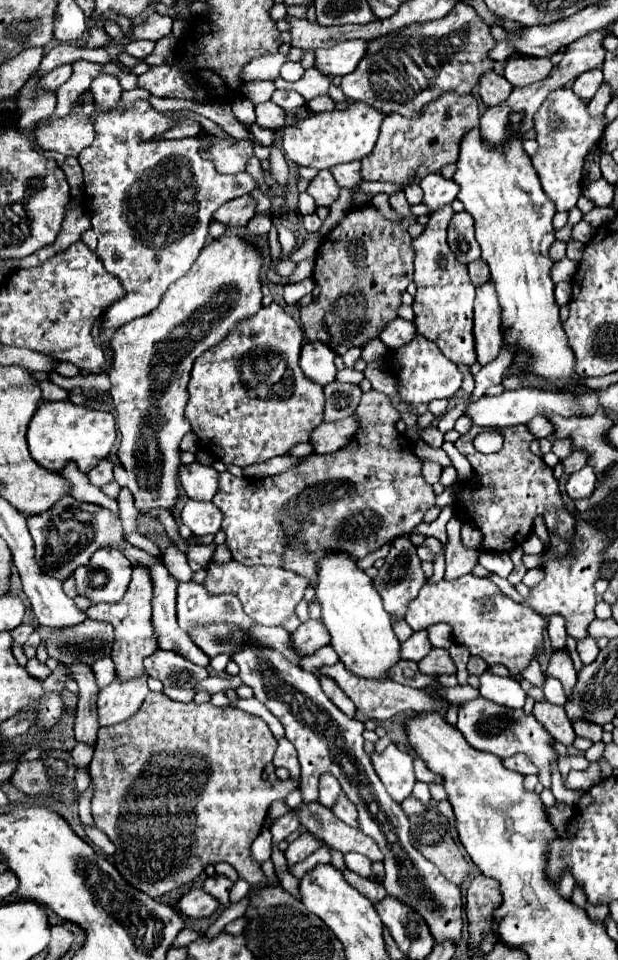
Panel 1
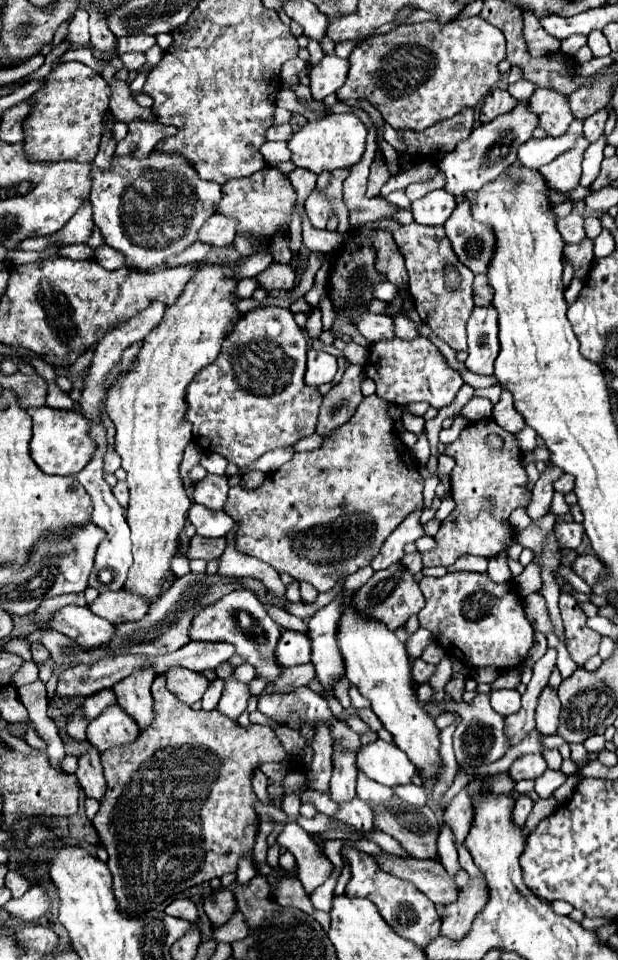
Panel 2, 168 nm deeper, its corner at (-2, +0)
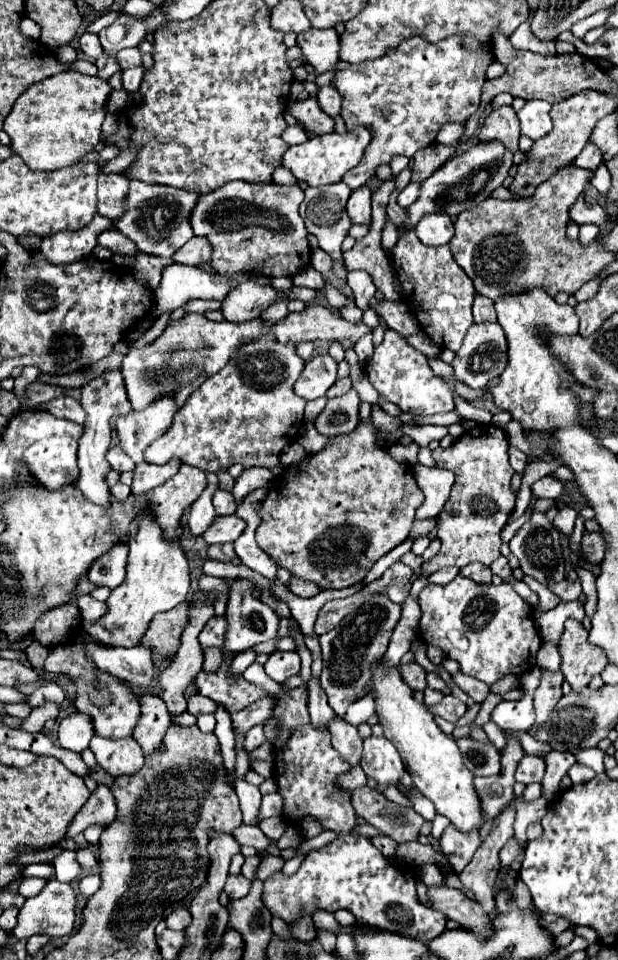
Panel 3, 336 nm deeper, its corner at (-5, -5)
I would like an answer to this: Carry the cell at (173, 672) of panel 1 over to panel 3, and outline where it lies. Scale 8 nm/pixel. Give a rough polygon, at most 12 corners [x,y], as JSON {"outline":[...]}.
{"outline":[[194,693],[188,699],[188,713],[194,717],[216,713],[216,703]]}

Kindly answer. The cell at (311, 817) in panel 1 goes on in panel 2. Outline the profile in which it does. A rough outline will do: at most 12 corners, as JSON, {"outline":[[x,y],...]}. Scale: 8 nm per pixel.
{"outline":[[373,856],[381,870],[409,880],[433,904],[457,900],[437,860]]}

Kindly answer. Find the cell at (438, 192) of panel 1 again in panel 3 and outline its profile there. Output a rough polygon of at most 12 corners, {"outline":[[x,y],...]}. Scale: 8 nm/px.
{"outline":[[426,215],[416,225],[424,245],[446,245],[454,235],[448,215]]}

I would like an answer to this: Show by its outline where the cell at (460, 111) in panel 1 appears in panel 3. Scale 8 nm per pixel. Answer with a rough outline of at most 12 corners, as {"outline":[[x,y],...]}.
{"outline":[[446,123],[436,141],[444,145],[456,145],[462,123]]}

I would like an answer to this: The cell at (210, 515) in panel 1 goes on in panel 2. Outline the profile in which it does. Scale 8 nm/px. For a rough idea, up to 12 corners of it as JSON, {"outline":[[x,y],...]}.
{"outline":[[191,506],[189,522],[205,538],[227,536],[233,518],[223,510]]}

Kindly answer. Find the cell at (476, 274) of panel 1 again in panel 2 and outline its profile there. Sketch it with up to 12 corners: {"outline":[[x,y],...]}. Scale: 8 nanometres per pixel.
{"outline":[[485,274],[475,276],[475,306],[487,306],[493,300],[493,288]]}

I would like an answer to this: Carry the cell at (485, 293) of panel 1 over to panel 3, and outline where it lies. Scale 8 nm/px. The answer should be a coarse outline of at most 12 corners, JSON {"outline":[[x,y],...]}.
{"outline":[[498,323],[472,325],[450,363],[482,389],[508,365]]}

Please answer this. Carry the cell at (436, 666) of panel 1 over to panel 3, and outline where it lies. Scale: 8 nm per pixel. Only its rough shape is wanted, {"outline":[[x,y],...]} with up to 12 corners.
{"outline":[[418,663],[400,665],[400,677],[412,691],[426,689],[426,671]]}

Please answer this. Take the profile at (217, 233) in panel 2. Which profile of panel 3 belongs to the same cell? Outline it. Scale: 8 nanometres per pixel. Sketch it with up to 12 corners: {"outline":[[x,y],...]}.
{"outline":[[192,237],[172,255],[178,265],[208,263],[206,239]]}

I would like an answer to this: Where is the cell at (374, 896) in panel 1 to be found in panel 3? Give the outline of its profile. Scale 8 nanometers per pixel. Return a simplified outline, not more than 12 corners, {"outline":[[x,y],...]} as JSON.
{"outline":[[242,825],[232,831],[240,845],[264,851],[270,841],[258,827]]}

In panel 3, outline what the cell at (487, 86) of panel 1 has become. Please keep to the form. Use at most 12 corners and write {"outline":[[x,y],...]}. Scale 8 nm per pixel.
{"outline":[[512,107],[486,117],[480,143],[500,141],[512,153],[518,149],[520,125]]}

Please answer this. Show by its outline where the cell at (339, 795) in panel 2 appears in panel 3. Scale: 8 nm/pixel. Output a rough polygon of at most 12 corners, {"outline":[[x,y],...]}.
{"outline":[[334,717],[332,747],[356,765],[362,757],[358,729]]}

